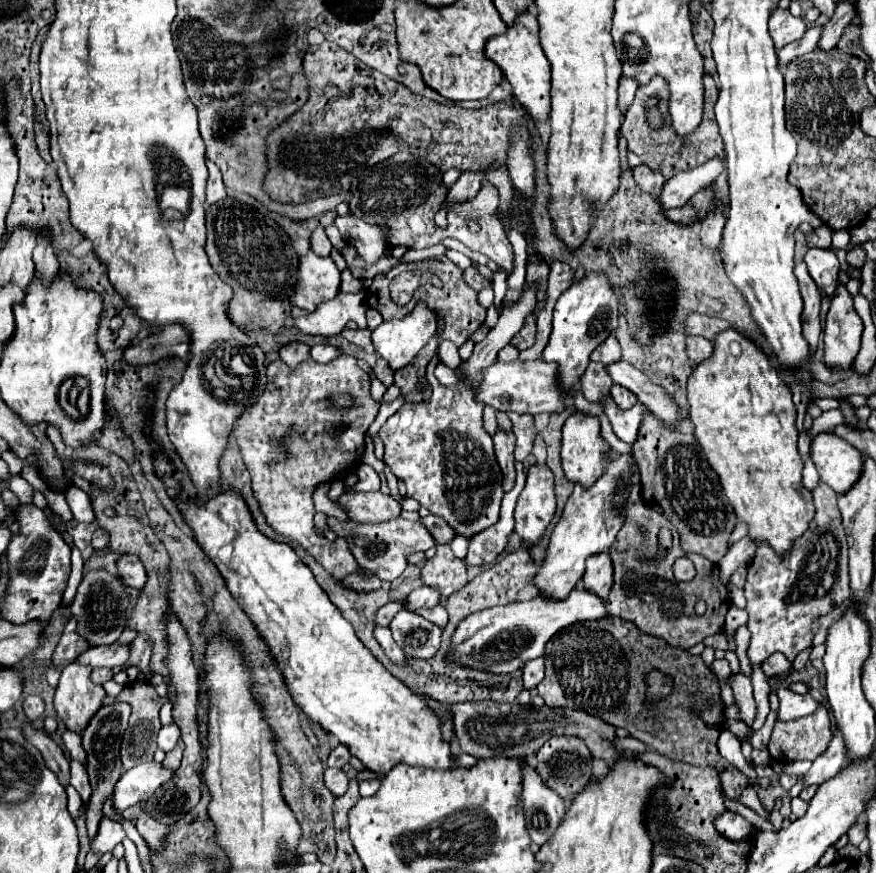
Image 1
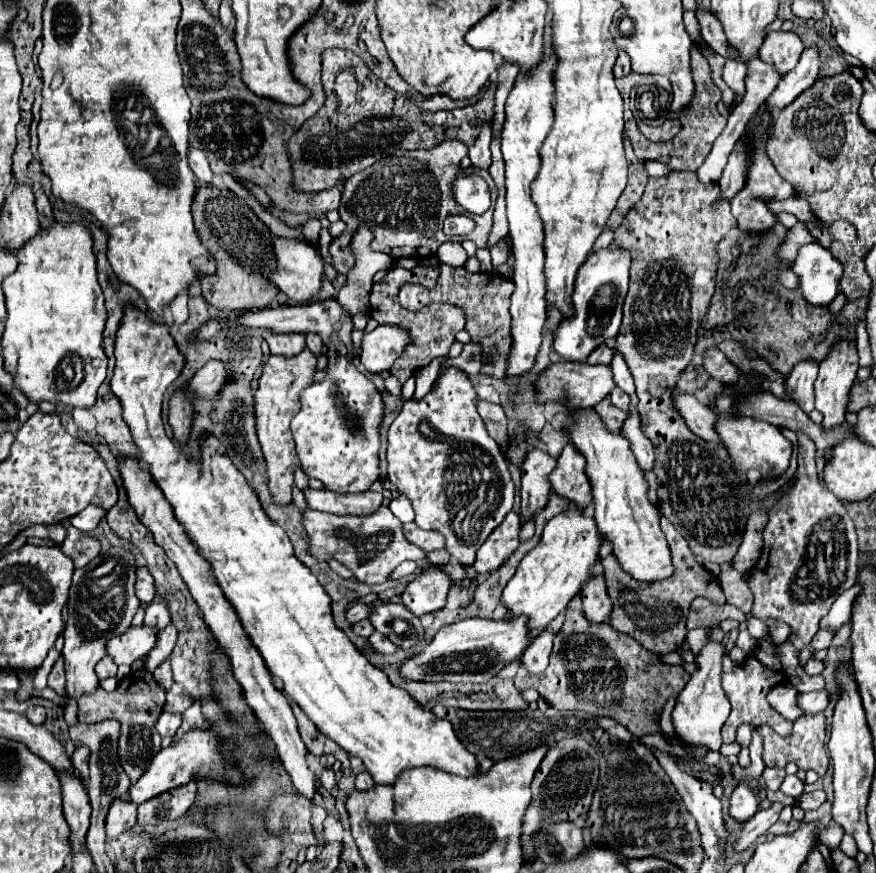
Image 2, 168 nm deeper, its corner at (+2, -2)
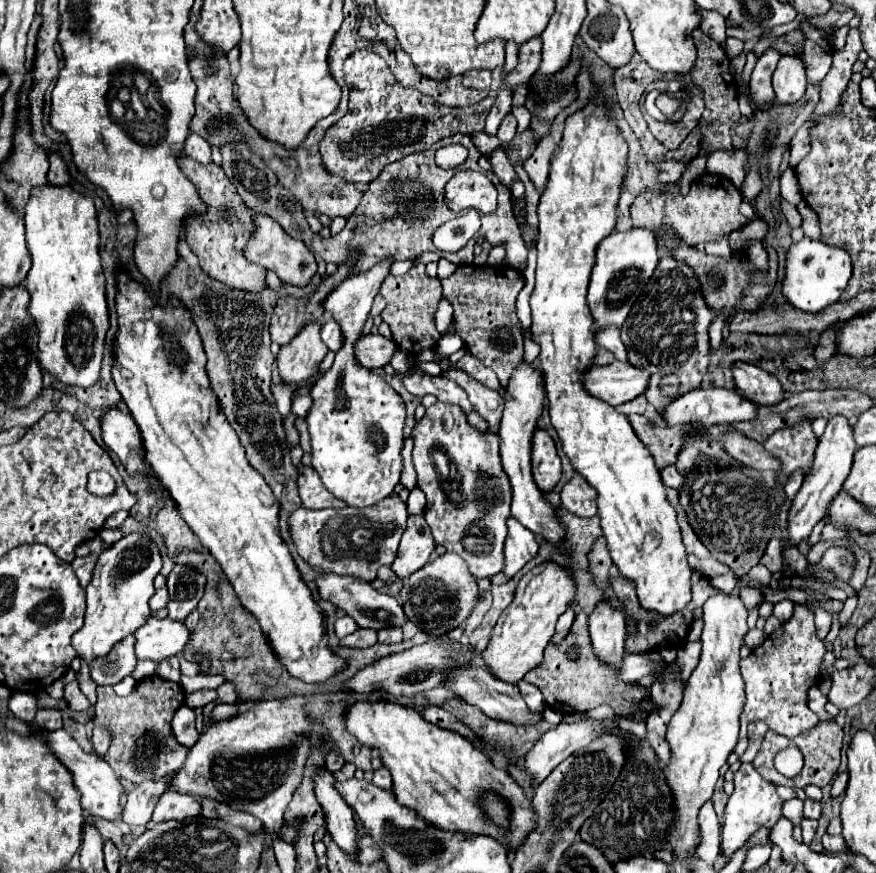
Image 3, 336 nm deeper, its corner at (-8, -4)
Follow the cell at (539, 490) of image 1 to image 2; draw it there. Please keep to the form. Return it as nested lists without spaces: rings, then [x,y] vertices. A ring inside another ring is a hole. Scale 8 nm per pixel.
[[[542,450],[526,454],[522,464],[522,516],[530,518],[548,504],[550,482],[548,476],[554,470],[556,460]]]

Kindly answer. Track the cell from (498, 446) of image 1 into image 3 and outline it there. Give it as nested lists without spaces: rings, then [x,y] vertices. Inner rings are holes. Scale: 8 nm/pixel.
[[[450,370],[444,372],[450,380],[454,380],[470,398],[470,402],[474,404],[474,408],[478,410],[478,414],[488,422],[490,430],[496,430],[504,412],[504,404],[502,404],[502,396],[496,390],[486,388],[484,384],[468,378],[464,372],[460,370]]]

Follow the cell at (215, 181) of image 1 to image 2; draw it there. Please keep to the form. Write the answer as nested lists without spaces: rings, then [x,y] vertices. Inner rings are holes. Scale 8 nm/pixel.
[[[192,146],[188,148],[188,166],[192,168],[198,184],[210,184],[212,182],[214,174],[212,174],[212,170],[208,166],[208,158],[202,150],[196,150]]]

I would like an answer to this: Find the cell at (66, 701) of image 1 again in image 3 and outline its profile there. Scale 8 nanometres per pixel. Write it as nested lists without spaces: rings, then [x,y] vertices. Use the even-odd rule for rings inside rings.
[[[128,534],[116,544],[112,544],[106,552],[100,554],[96,568],[92,572],[92,580],[86,586],[86,616],[84,616],[84,626],[72,636],[72,646],[80,660],[86,664],[92,664],[96,658],[104,658],[114,644],[124,640],[128,634],[132,634],[136,628],[144,626],[148,618],[152,616],[152,610],[148,608],[148,600],[154,594],[154,578],[162,568],[162,556],[158,548],[150,542],[146,534]]]

